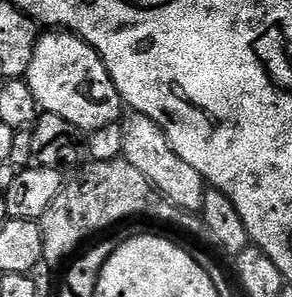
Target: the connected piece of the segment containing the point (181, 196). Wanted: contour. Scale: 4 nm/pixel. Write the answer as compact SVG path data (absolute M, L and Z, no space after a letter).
M132 113L129 116L129 119L125 118L122 123L124 128L122 159L134 165L134 169L138 169L138 173L142 173L142 177L146 177L146 181L150 181L152 186L164 198L169 199L179 211L199 212L206 190L204 179L197 171L190 169L190 165L186 165L186 161L178 157L178 153L174 153L170 141L166 141L162 129L156 123L150 121L145 115Z

